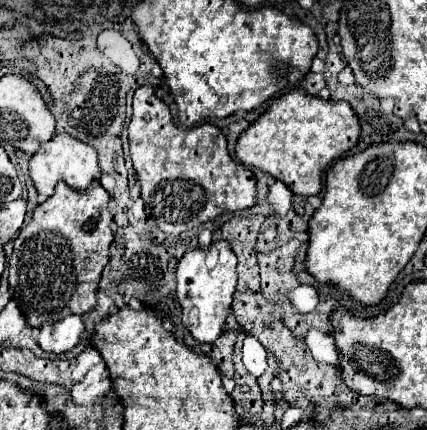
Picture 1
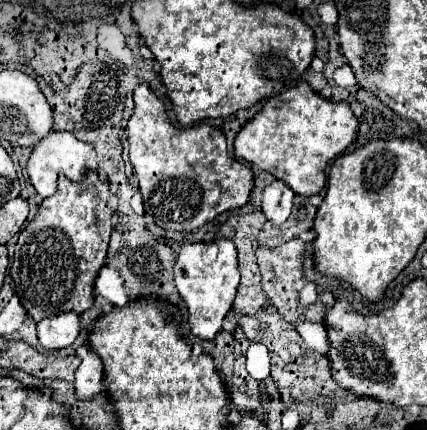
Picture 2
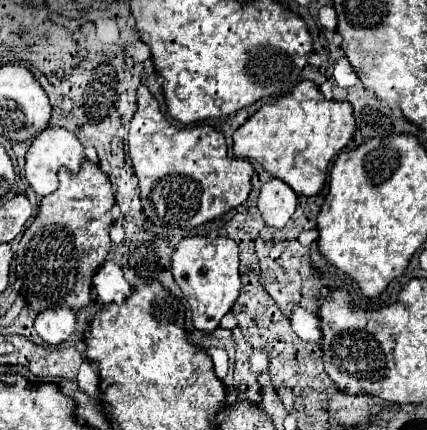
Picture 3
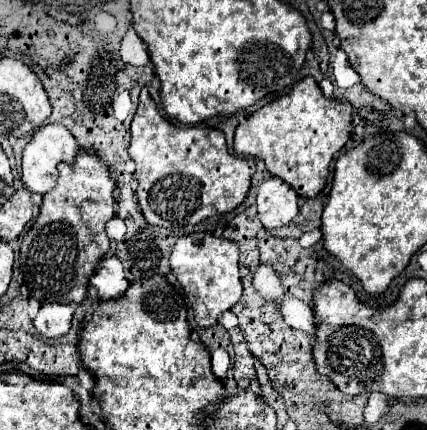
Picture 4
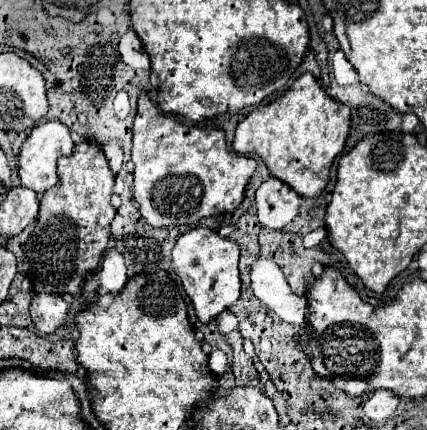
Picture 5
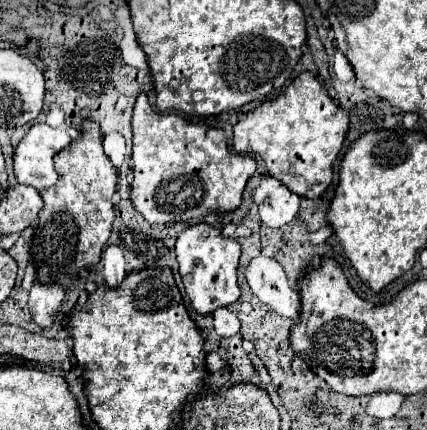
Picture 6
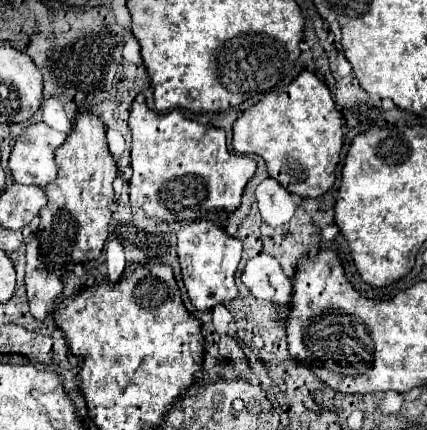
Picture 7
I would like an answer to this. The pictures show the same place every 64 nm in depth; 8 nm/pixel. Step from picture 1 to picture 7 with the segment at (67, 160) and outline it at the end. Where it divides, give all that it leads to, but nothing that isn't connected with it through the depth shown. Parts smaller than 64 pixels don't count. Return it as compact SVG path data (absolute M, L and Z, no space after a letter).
M44 122L30 124L16 138L8 166L14 182L46 186L56 178L54 150L66 140L64 132L50 128Z

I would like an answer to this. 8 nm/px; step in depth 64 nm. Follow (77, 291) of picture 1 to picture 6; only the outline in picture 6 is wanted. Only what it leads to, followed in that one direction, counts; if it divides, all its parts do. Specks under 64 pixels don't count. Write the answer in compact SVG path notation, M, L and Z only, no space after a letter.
M84 120L80 136L66 150L60 150L54 162L60 178L52 188L42 192L44 208L40 210L40 224L34 230L32 252L38 282L70 288L78 280L80 268L90 268L100 262L100 254L110 238L114 222L112 194L116 192L118 170L104 154L100 126L92 120Z

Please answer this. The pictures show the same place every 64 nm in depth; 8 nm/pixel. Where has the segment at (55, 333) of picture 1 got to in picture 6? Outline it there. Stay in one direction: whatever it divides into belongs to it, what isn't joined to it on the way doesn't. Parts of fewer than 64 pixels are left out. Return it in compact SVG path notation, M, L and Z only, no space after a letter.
M34 282L28 294L28 306L30 306L34 322L40 328L52 326L58 310L62 308L62 300L64 300L64 290L56 288L56 284L46 286L46 284Z

